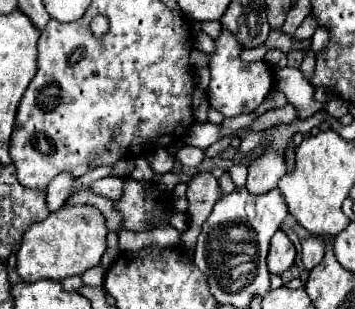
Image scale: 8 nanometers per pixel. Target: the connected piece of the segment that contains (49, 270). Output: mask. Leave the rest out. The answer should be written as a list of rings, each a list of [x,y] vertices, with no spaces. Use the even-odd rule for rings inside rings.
[[[89,204],[63,206],[25,232],[23,244],[17,252],[17,272],[25,282],[37,282],[43,278],[61,282],[69,276],[83,274],[101,262],[101,256],[107,250],[105,236],[105,216],[99,212],[99,208]]]

